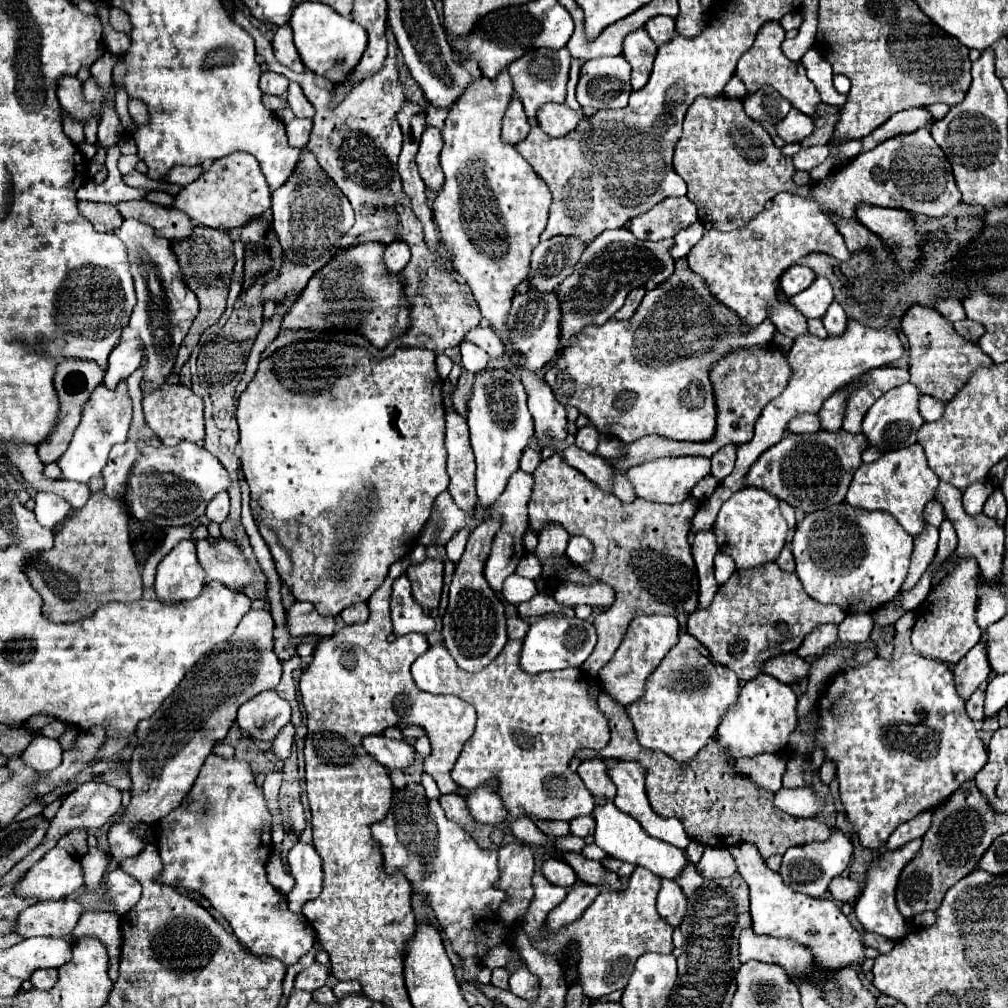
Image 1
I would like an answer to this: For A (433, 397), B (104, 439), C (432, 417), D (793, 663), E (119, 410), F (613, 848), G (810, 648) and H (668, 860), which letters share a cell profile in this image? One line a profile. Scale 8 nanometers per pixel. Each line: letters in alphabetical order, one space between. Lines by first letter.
A C
B E
D
F H
G

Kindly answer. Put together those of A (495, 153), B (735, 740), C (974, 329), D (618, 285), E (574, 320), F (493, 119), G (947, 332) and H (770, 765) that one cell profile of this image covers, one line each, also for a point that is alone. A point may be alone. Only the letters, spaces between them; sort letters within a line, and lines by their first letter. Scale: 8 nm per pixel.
A F
B
C
D E
G
H

